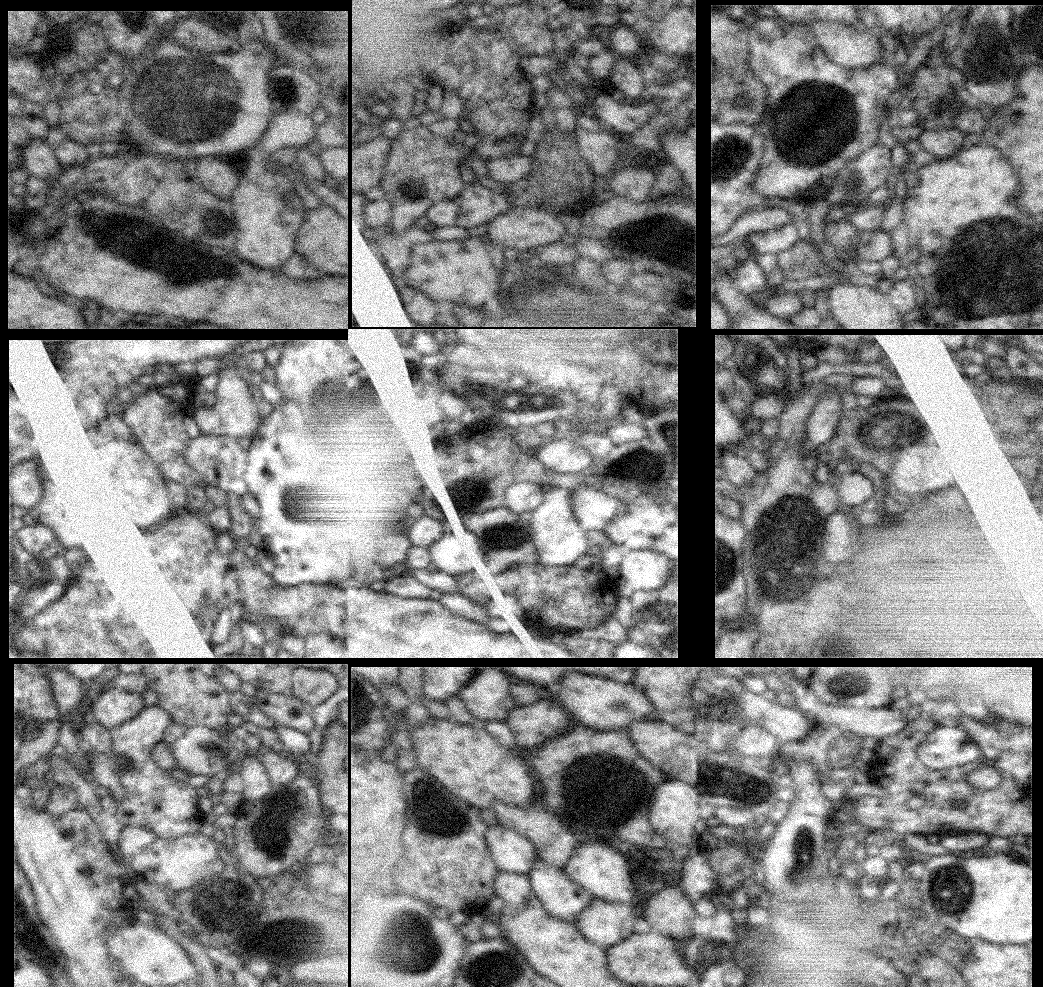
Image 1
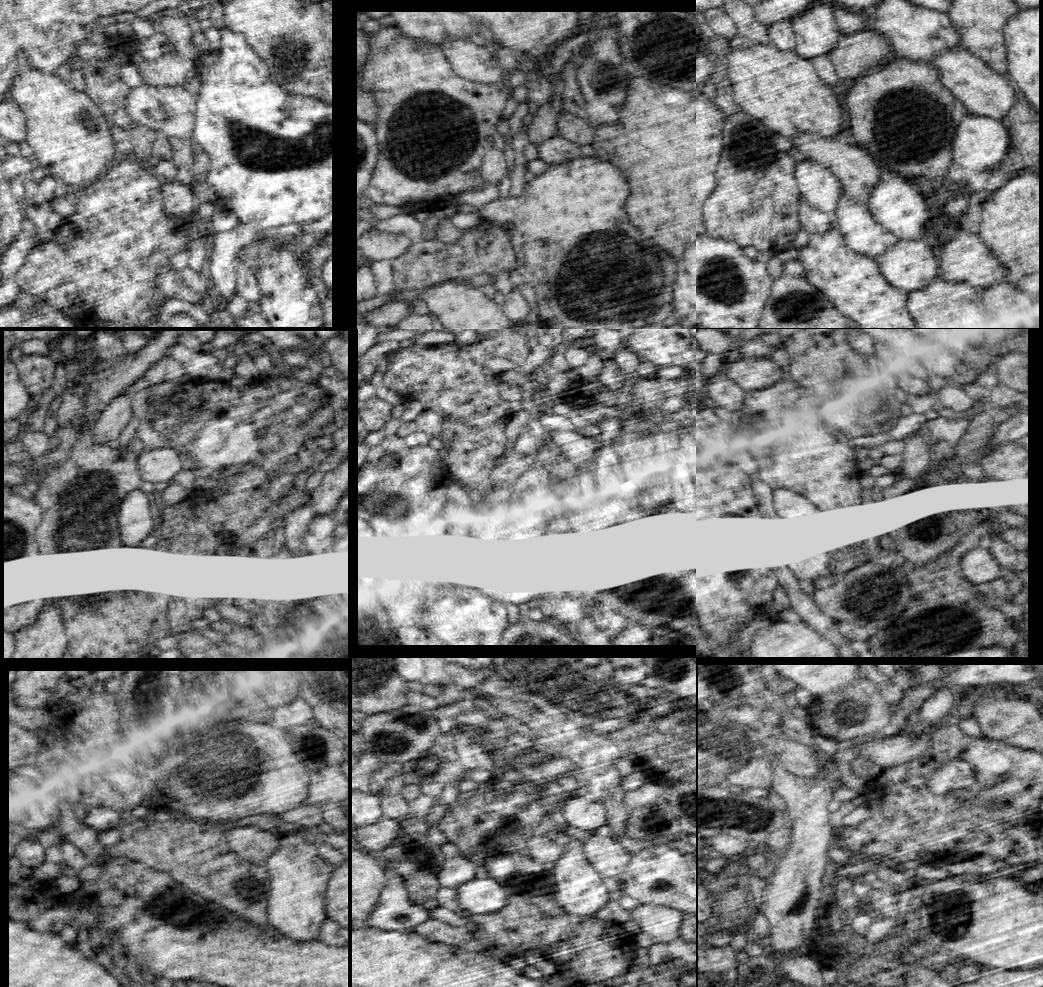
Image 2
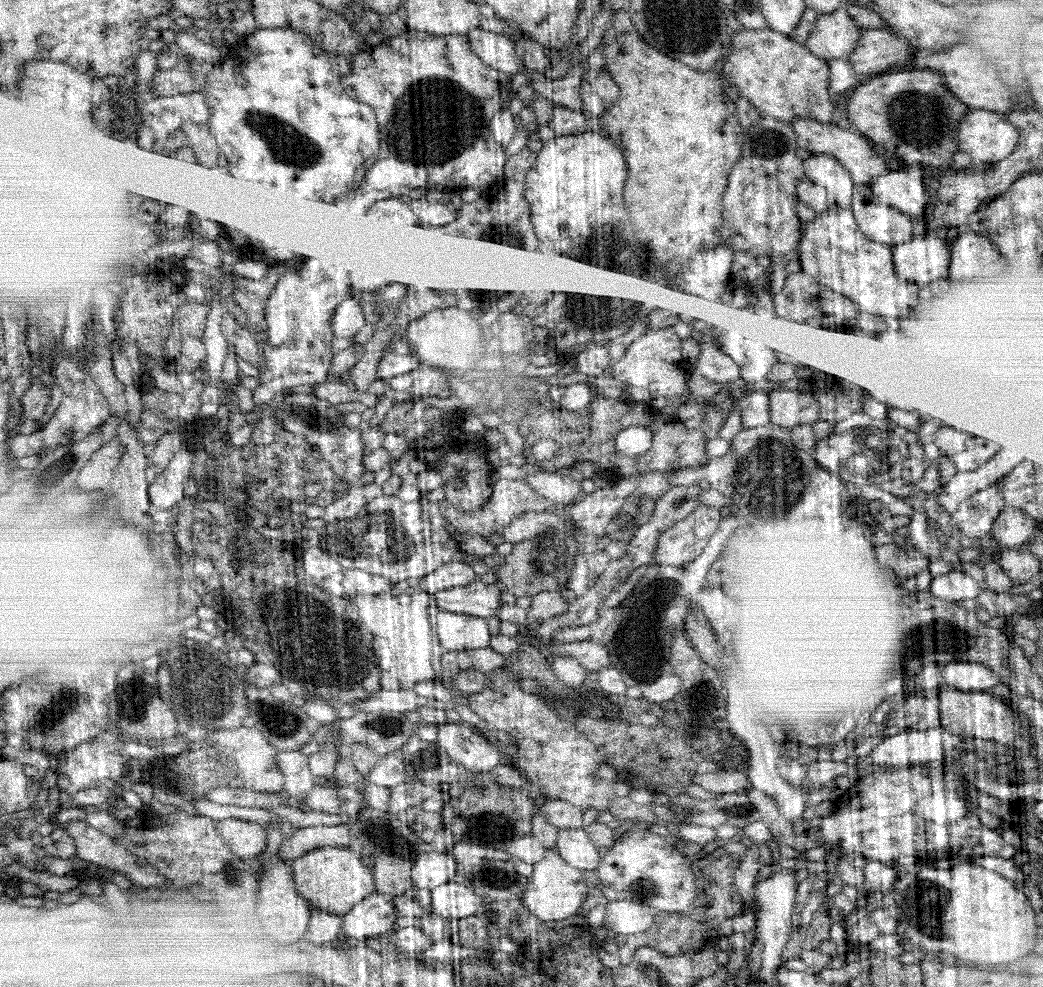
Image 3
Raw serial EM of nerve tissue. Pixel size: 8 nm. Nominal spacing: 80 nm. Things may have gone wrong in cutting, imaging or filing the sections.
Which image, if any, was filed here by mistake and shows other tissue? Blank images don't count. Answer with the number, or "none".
none

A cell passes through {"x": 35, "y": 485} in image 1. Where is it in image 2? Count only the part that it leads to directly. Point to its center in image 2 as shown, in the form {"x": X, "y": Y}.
{"x": 9, "y": 121}

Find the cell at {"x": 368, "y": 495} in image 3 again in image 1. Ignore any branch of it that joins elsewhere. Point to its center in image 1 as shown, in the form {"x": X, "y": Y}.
{"x": 366, "y": 168}

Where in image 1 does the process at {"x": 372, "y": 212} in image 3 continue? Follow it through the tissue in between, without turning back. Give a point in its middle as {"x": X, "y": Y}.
{"x": 772, "y": 243}

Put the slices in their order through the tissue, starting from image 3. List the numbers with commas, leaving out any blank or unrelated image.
3, 2, 1

